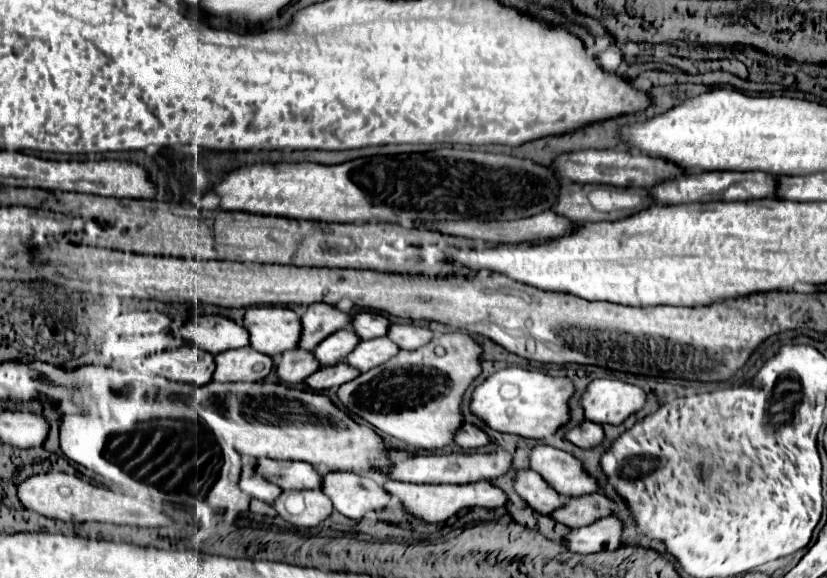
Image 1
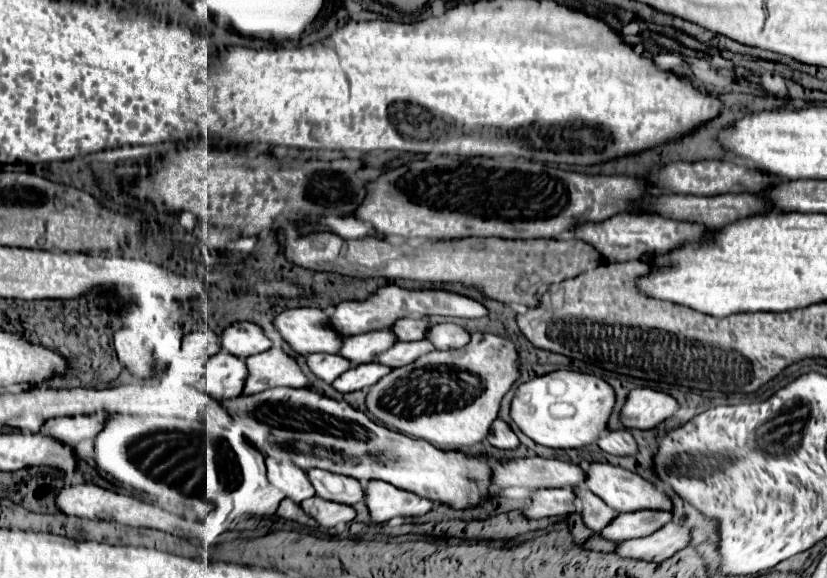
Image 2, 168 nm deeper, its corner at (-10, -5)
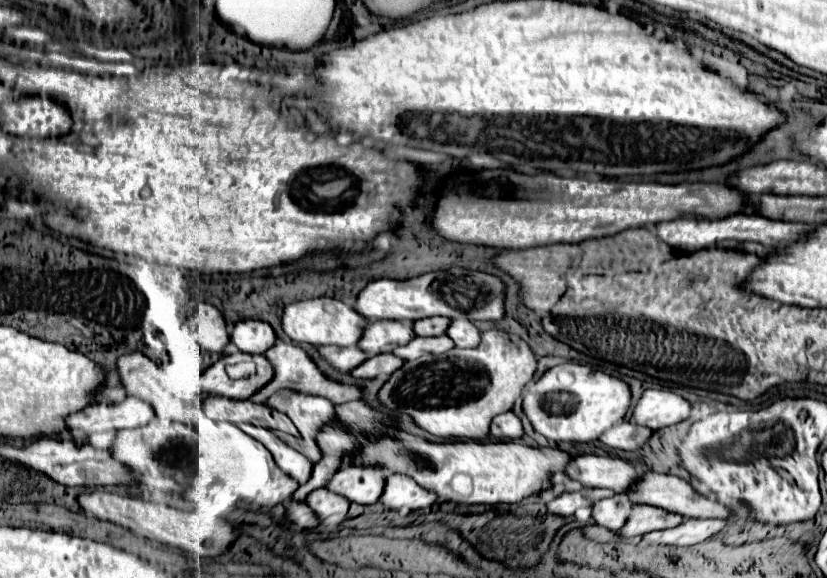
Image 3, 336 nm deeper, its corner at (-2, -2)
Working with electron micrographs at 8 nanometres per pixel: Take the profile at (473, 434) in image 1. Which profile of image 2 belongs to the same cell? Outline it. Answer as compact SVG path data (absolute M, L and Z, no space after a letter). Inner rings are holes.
M498 418L492 422L486 440L488 440L494 448L502 448L502 450L506 450L506 448L516 448L516 446L520 444L518 438L516 438L516 434L508 428L508 424L504 424L504 422L498 420Z

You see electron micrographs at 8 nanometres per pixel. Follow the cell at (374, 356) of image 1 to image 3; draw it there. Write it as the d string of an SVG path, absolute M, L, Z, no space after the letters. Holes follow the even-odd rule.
M440 335L440 337L416 337L412 339L408 345L402 345L398 349L394 349L392 353L410 361L410 359L418 359L422 353L434 353L440 355L448 349L454 347L454 341L448 335Z

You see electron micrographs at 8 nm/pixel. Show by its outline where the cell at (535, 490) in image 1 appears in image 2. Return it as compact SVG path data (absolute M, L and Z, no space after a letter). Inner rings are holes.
M574 486L572 492L576 494L576 504L580 506L578 514L580 514L582 522L594 532L602 530L602 526L606 526L606 522L610 522L610 518L614 518L614 514L618 514L616 510L610 510L598 496L590 494L586 488Z

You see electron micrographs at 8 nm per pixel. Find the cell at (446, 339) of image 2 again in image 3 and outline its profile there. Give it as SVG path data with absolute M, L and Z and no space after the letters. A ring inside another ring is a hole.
M454 319L454 323L450 325L450 331L446 331L448 337L454 339L454 343L458 347L478 347L480 345L480 329L468 321L468 319Z

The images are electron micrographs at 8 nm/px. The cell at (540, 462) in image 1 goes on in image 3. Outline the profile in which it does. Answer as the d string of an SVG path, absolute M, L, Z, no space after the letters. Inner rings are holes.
M654 471L644 473L628 495L630 495L630 499L634 499L634 503L650 503L654 507L662 507L666 511L678 511L680 515L694 517L694 519L712 519L712 517L728 519L732 515L730 507L722 505L720 501L712 501L712 499L700 495L698 491L694 491L694 487L688 481L674 477L674 475L660 475Z

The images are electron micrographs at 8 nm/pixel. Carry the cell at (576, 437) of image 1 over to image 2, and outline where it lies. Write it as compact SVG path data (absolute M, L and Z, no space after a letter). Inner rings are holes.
M614 430L614 432L606 432L604 436L600 436L596 440L596 444L614 456L628 456L628 454L636 454L636 442L632 438L632 434L628 430Z

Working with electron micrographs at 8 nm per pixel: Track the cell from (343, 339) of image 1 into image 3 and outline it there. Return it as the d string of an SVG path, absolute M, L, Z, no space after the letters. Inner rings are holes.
M378 319L370 321L366 325L366 331L360 339L362 351L370 355L378 353L392 353L396 347L410 343L416 337L412 323L402 323L402 321L388 321L388 319Z

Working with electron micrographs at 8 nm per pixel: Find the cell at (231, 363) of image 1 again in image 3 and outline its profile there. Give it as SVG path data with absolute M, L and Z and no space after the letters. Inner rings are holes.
M276 341L276 345L270 347L264 355L266 355L266 359L274 365L276 373L274 373L274 379L250 399L250 401L254 401L254 403L262 403L262 405L264 405L274 393L278 393L278 391L282 391L282 389L290 389L290 391L298 391L298 393L306 393L306 395L318 395L318 397L324 397L324 399L332 401L334 405L362 399L362 387L360 387L360 385L338 383L338 381L322 375L320 369L316 367L316 363L310 359L310 355L308 355L302 347L298 347L298 345Z

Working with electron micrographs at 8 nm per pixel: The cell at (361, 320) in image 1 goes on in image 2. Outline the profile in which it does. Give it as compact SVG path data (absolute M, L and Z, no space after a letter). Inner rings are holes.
M400 318L394 322L394 326L390 328L398 340L422 340L424 332L428 330L428 322L426 320L414 320L414 318Z

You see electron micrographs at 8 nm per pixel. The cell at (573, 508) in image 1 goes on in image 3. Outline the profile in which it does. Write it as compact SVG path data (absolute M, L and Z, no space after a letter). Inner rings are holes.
M634 505L634 511L630 513L630 519L626 521L626 527L620 529L620 533L624 537L636 537L636 535L644 535L648 531L656 531L656 529L672 529L678 527L680 523L684 523L684 515L678 513L670 513L670 511L662 511L660 507L652 507L652 505Z

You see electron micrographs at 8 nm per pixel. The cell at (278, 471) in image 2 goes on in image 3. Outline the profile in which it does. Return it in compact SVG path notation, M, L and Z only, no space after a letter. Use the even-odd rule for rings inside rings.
M240 423L238 425L244 433L248 433L250 437L258 439L272 455L274 455L274 461L278 463L278 467L282 471L286 471L290 477L294 477L298 483L304 483L308 477L310 477L310 467L312 467L312 461L308 457L304 457L302 453L294 451L292 447L288 447L282 439L278 439L272 431L268 429L262 429L262 427L254 427L254 425L246 425L246 423Z

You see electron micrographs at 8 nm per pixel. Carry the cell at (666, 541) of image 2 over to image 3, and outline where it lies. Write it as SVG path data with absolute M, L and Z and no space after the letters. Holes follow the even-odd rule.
M686 519L682 527L652 531L646 535L646 543L662 543L662 545L696 545L706 539L712 539L726 527L724 519Z

